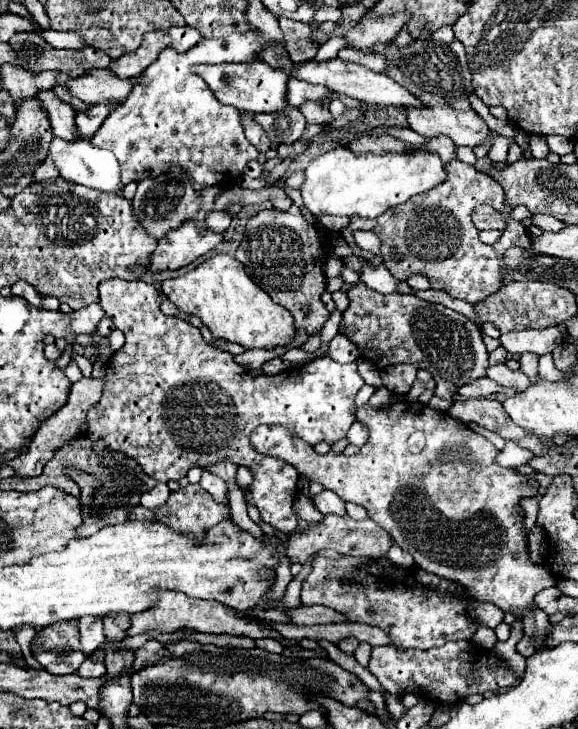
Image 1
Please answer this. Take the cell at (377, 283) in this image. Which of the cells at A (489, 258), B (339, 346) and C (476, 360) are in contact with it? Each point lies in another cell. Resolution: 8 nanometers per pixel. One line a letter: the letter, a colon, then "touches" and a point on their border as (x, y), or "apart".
A: touches (390, 272)
B: apart
C: touches (377, 290)

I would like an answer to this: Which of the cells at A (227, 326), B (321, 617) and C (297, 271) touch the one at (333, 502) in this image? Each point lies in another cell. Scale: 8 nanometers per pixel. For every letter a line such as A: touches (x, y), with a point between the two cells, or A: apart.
A: apart
B: apart
C: apart

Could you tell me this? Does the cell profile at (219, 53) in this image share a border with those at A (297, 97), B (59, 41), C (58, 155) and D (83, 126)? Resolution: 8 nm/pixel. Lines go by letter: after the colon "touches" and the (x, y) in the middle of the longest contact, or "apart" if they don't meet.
A: apart
B: apart
C: touches (115, 158)
D: touches (103, 121)

